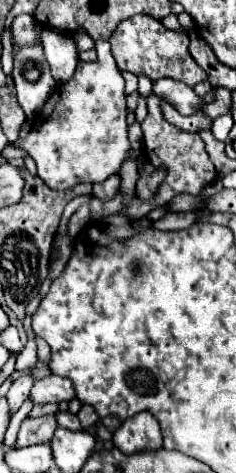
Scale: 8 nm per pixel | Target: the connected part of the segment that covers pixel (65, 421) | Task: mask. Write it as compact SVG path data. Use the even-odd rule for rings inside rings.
M69 411L57 413L57 423L59 423L59 427L69 429L69 431L81 431L81 429L83 429L81 421L77 419L77 415L73 415L73 413L69 413Z

